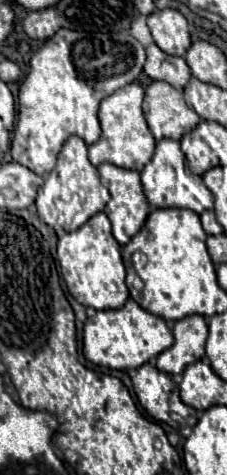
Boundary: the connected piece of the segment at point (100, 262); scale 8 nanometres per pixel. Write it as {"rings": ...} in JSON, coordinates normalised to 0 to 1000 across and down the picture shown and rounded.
{"rings":[[[454,446],[419,451],[348,484],[260,501],[251,535],[260,535],[269,577],[295,598],[295,611],[348,640],[401,644],[419,653],[480,653],[480,648],[533,648],[559,636],[568,611],[551,598],[533,518],[498,501],[489,467]]]}

